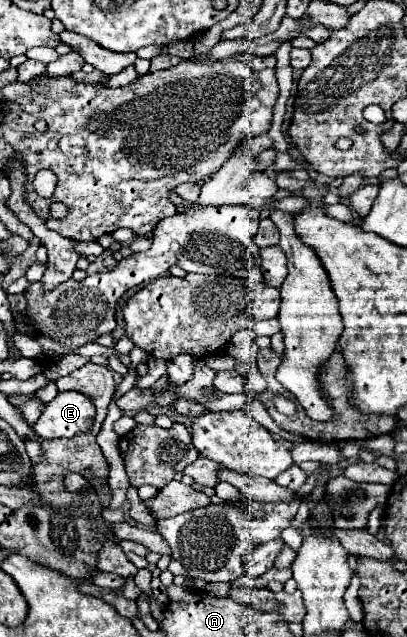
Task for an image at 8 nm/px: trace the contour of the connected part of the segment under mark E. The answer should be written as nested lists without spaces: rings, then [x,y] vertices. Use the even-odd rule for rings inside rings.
[[[60,392],[52,402],[46,404],[42,416],[34,424],[38,436],[52,438],[74,438],[92,430],[96,418],[96,406],[90,396],[82,392]]]

